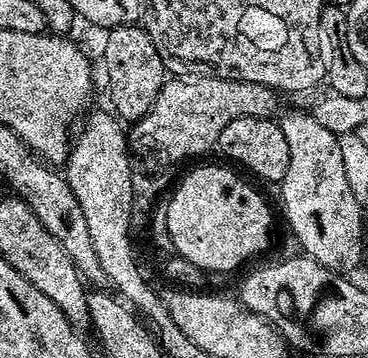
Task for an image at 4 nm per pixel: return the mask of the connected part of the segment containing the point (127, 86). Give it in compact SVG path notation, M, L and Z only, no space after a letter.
M138 23L122 24L110 29L103 40L103 68L107 71L107 88L111 91L114 115L123 122L141 119L157 102L165 83L165 69L153 38L149 38L146 28Z

